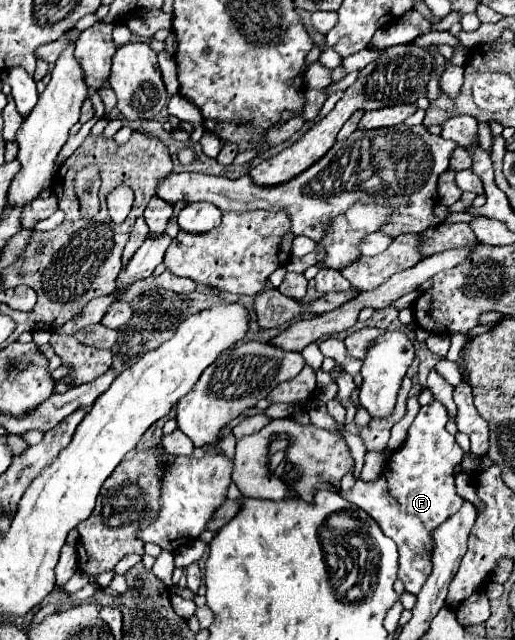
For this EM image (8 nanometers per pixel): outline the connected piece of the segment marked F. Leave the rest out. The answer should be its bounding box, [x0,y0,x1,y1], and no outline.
[340,401,464,595]

